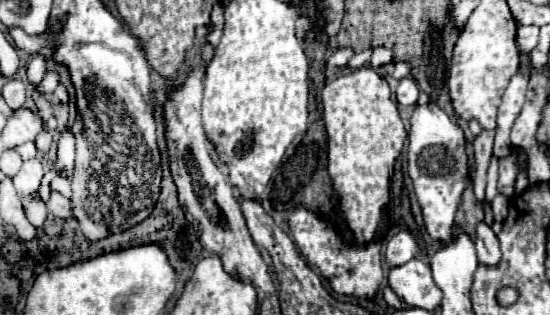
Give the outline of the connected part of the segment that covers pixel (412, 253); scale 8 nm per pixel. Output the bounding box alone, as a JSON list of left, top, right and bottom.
[385,230,419,268]

